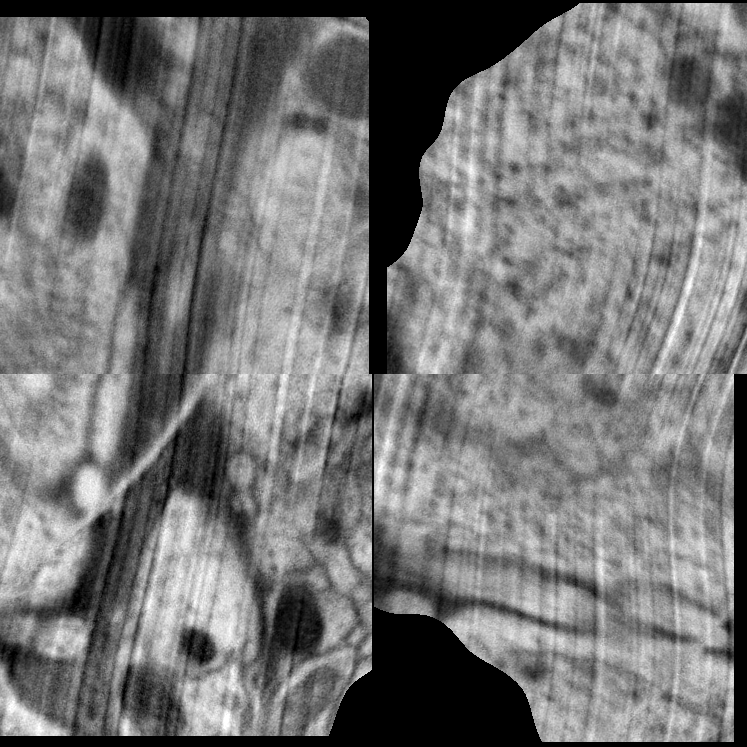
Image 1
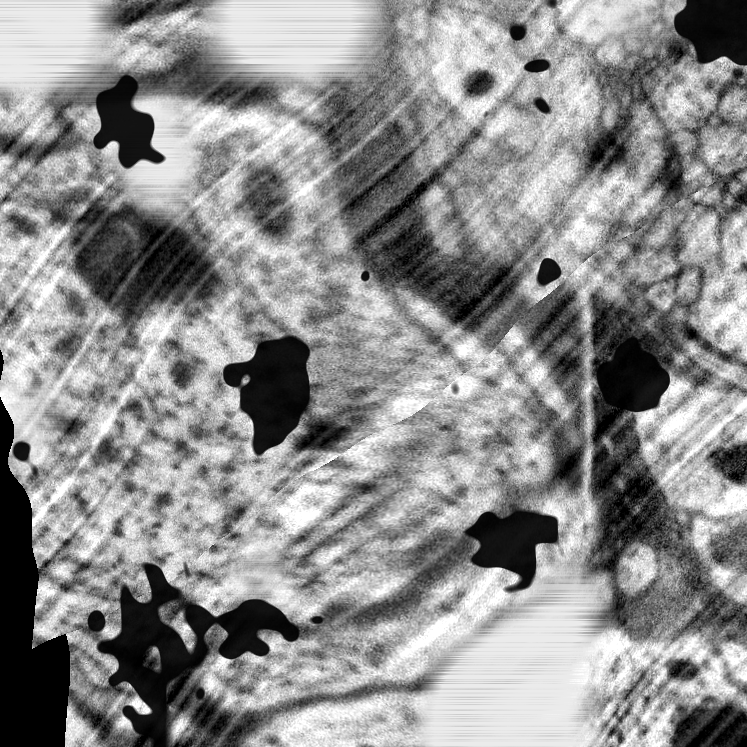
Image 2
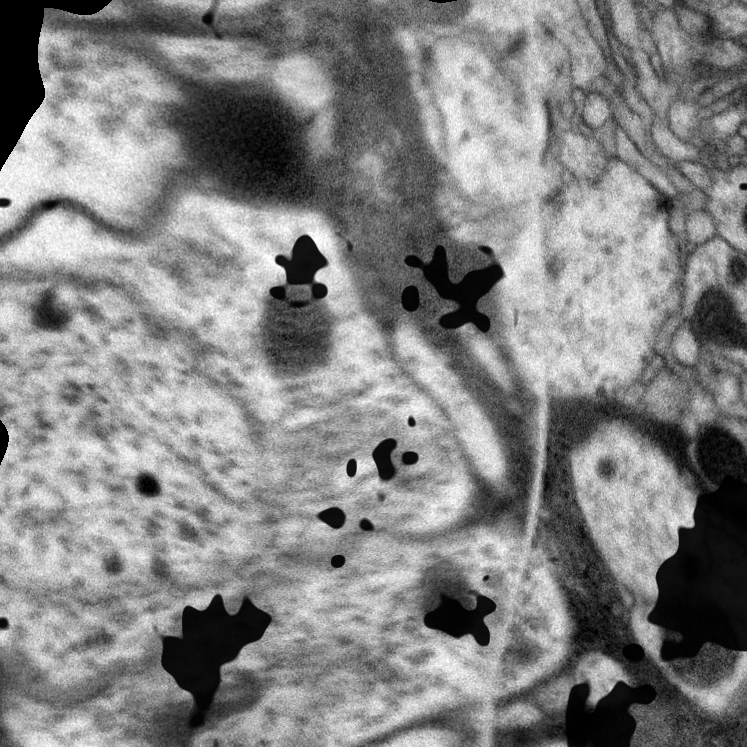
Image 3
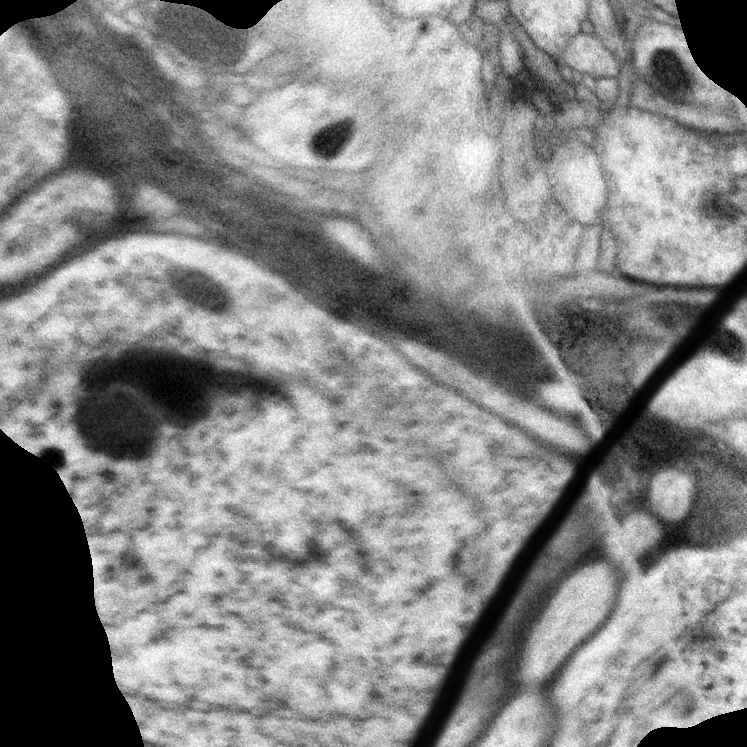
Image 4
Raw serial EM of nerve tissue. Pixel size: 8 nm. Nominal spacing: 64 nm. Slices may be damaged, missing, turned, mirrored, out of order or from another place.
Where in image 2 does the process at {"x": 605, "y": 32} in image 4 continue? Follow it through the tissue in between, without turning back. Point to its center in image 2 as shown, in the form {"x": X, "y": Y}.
{"x": 737, "y": 103}

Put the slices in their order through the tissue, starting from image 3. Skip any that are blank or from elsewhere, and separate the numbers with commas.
3, 1, 2, 4

